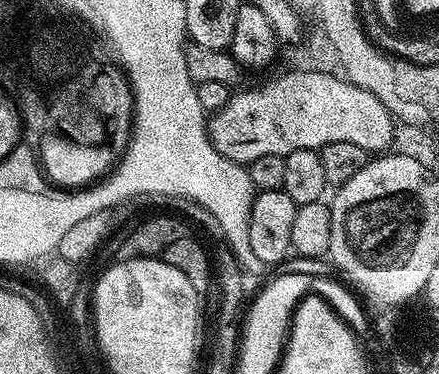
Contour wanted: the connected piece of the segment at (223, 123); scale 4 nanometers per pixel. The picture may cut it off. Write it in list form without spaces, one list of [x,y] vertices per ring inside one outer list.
[[[317,68],[311,70],[290,70],[255,90],[246,90],[243,94],[231,93],[224,105],[209,115],[209,142],[216,152],[223,154],[228,160],[248,164],[260,156],[280,156],[297,150],[321,151],[322,147],[336,140],[348,140],[352,144],[360,144],[367,152],[374,152],[377,146],[396,135],[396,119],[384,103],[375,94],[362,88],[356,88],[350,82],[337,78],[334,74],[326,74]]]

